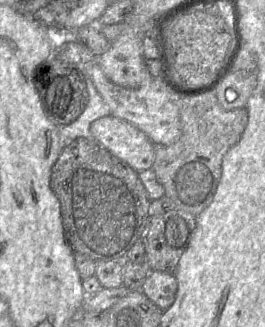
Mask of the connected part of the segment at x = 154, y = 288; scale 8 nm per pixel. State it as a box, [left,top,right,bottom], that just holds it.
[141,271,178,311]

